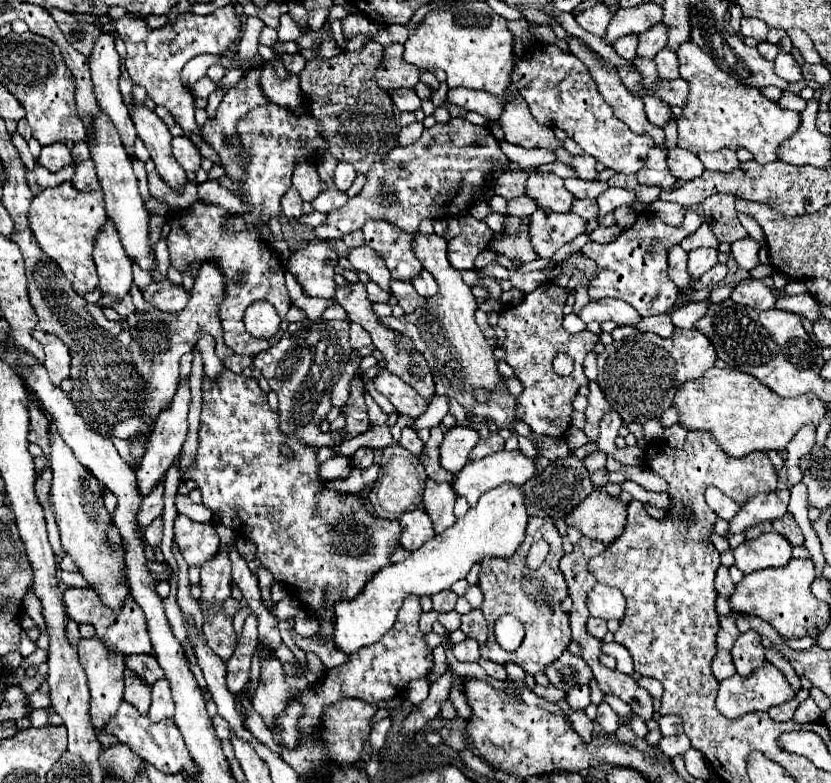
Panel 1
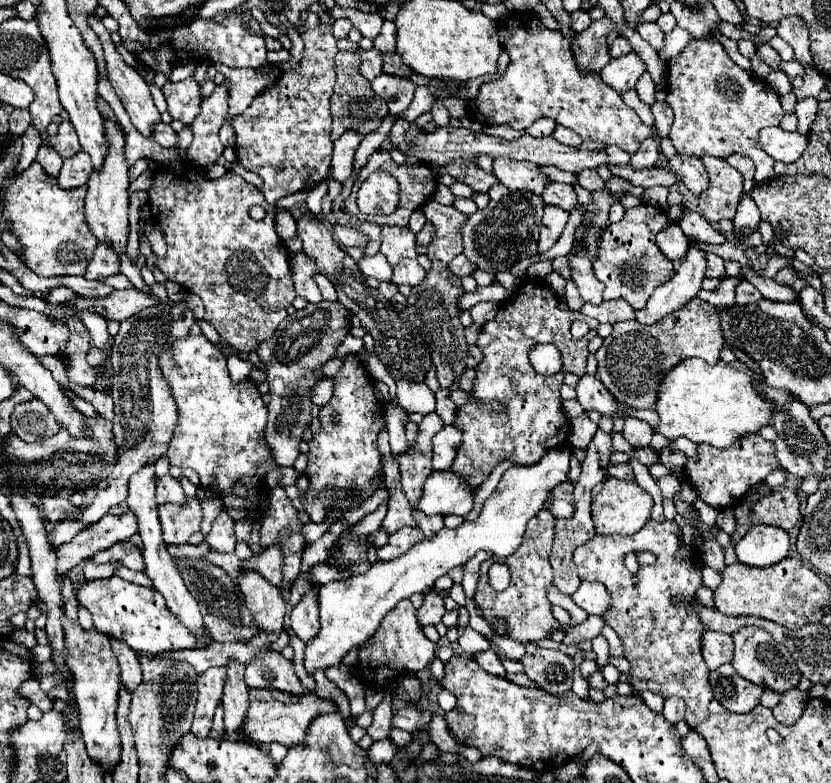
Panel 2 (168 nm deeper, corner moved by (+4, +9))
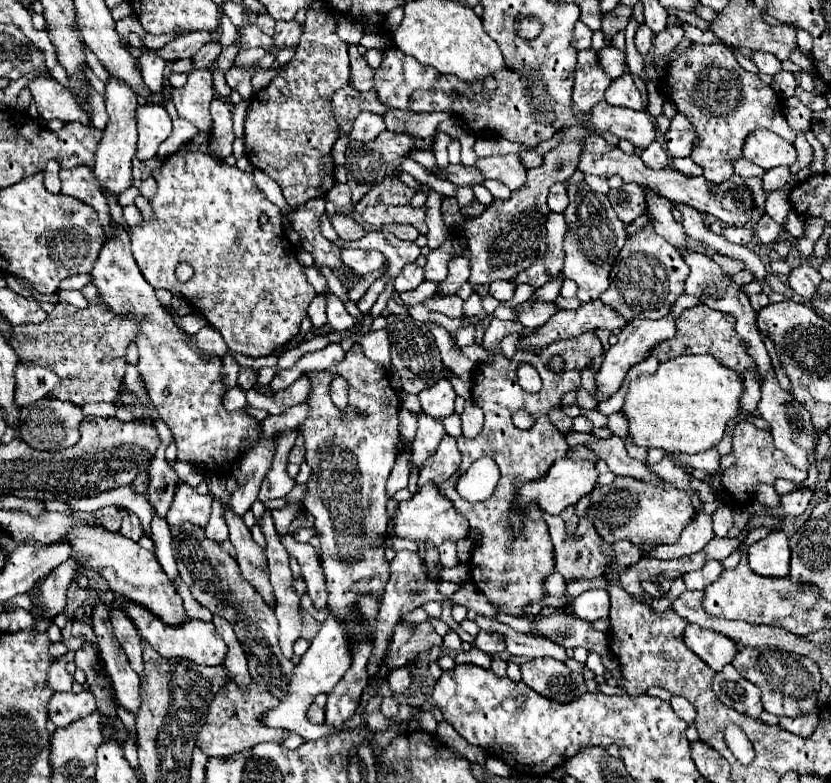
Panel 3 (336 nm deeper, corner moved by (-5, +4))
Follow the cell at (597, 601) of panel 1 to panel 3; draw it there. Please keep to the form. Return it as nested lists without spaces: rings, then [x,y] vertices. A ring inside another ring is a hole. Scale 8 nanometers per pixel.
[[[586,590],[574,598],[572,610],[588,622],[608,618],[610,612],[610,596],[606,590]]]

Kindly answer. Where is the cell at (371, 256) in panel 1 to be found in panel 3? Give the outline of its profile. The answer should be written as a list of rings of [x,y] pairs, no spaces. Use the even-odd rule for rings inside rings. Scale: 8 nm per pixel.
[[[342,210],[332,214],[330,222],[332,222],[332,226],[334,226],[340,240],[360,240],[366,234],[362,230],[362,226],[358,222],[354,222],[354,218],[350,214],[342,212]]]

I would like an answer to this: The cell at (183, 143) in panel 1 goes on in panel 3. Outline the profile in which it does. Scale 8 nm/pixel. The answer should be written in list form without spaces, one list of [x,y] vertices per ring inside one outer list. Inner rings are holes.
[[[146,102],[146,104],[140,104],[136,110],[136,124],[138,124],[136,158],[144,162],[154,158],[158,144],[170,136],[172,120],[162,106],[154,102]]]

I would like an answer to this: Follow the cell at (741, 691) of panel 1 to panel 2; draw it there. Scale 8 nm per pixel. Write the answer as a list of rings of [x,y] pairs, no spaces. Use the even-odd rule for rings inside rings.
[[[723,665],[715,671],[709,673],[709,683],[711,683],[711,689],[713,689],[713,695],[715,699],[729,711],[733,713],[749,713],[761,699],[763,695],[763,685],[753,685],[753,683],[747,683],[743,681],[735,671],[731,671],[731,665]]]

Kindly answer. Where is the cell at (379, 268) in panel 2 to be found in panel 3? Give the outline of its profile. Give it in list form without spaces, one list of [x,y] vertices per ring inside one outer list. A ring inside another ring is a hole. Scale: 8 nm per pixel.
[[[342,250],[342,264],[364,276],[382,266],[384,256],[378,250]]]

